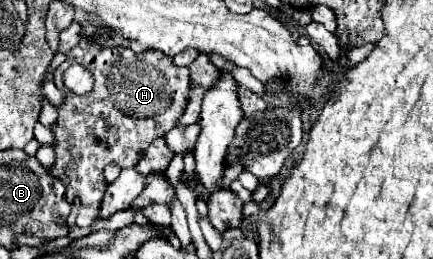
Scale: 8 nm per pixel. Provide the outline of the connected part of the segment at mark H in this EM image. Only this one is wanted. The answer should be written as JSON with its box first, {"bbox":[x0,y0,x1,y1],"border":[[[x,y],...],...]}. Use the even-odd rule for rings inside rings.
{"bbox":[51,40,189,226],"border":[[[81,40],[55,70],[55,84],[65,96],[59,106],[59,118],[55,126],[51,126],[55,134],[53,150],[57,158],[57,178],[65,182],[65,198],[69,202],[73,202],[75,194],[83,194],[77,226],[91,226],[107,184],[103,168],[113,160],[123,168],[135,166],[141,160],[143,148],[177,126],[177,118],[183,114],[189,96],[189,70],[175,66],[173,58],[161,50],[147,50],[143,54],[135,54],[127,48],[101,50]],[[75,62],[89,68],[95,76],[95,86],[85,96],[71,92],[63,84],[63,72]]]}

